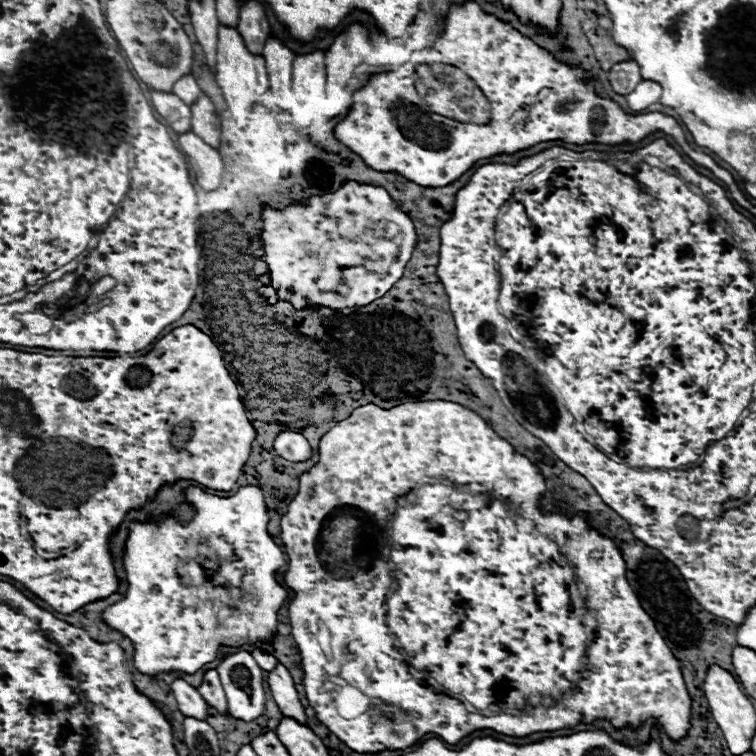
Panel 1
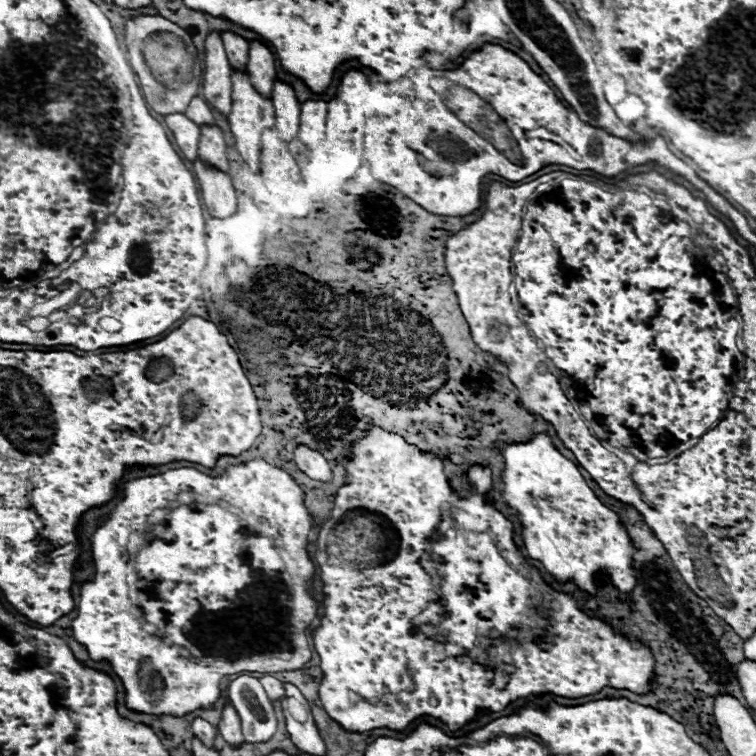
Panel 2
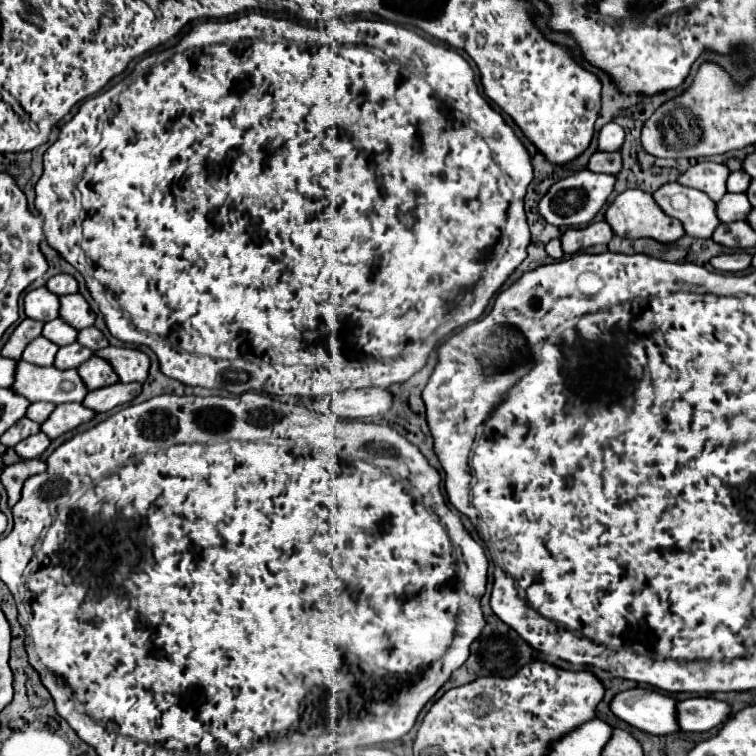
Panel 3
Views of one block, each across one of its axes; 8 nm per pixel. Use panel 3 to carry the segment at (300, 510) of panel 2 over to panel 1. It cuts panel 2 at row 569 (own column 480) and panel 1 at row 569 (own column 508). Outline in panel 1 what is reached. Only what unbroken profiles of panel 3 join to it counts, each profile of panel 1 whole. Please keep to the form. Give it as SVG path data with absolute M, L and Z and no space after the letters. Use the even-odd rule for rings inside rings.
M190 486L186 498L198 512L188 526L180 526L172 518L166 518L164 522L150 520L148 524L134 522L130 526L124 554L128 592L124 600L108 606L102 614L112 630L132 640L136 648L134 666L142 674L158 674L166 670L194 674L202 664L216 658L218 646L240 648L246 642L270 642L276 632L276 612L288 596L274 578L274 572L284 566L286 554L268 536L266 524L270 518L260 488L244 486L230 498L218 498L206 494L200 486ZM222 608L230 610L230 618L234 620L232 626L222 622Z

